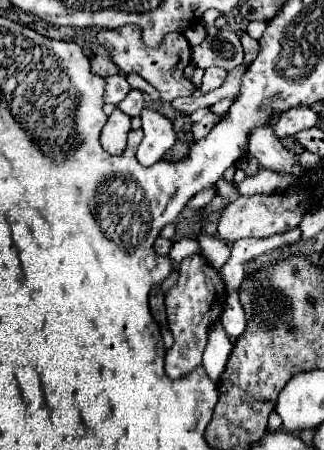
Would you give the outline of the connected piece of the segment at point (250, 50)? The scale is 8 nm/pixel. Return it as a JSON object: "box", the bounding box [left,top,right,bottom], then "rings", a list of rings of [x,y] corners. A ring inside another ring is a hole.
{"box":[241,31,259,65],"rings":[[[245,31],[241,33],[241,43],[243,43],[243,49],[245,49],[245,59],[243,59],[243,65],[251,65],[251,61],[257,57],[259,53],[259,43],[255,39],[251,39]]]}

